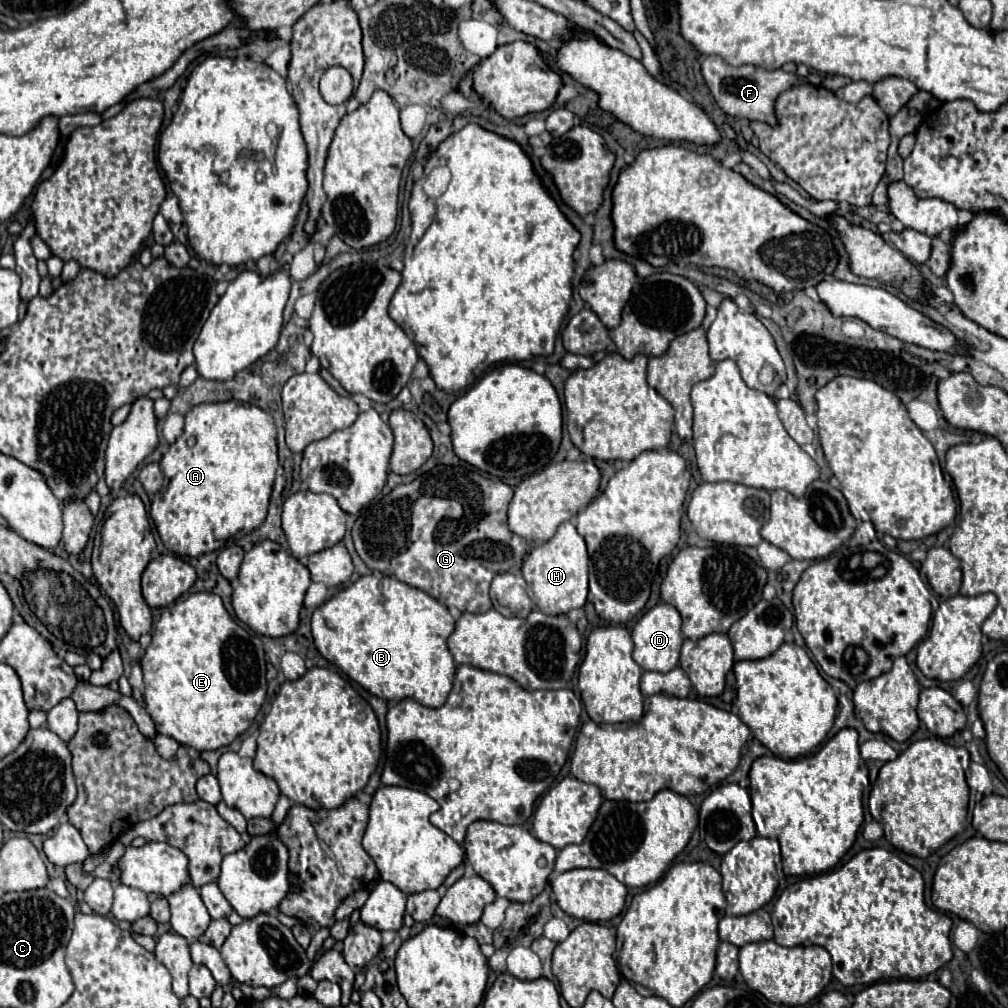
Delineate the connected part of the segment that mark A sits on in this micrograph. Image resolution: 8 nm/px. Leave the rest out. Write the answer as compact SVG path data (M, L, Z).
M236 400L196 404L186 414L184 434L170 444L160 468L166 484L154 494L149 516L162 544L178 556L220 550L230 538L246 536L266 520L278 468L274 418Z

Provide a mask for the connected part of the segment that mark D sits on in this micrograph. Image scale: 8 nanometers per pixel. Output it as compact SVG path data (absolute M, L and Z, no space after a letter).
M660 602L654 608L650 608L634 626L632 640L634 640L634 660L642 670L654 670L654 672L670 672L678 666L680 648L682 648L682 630L680 630L680 614L674 606Z

